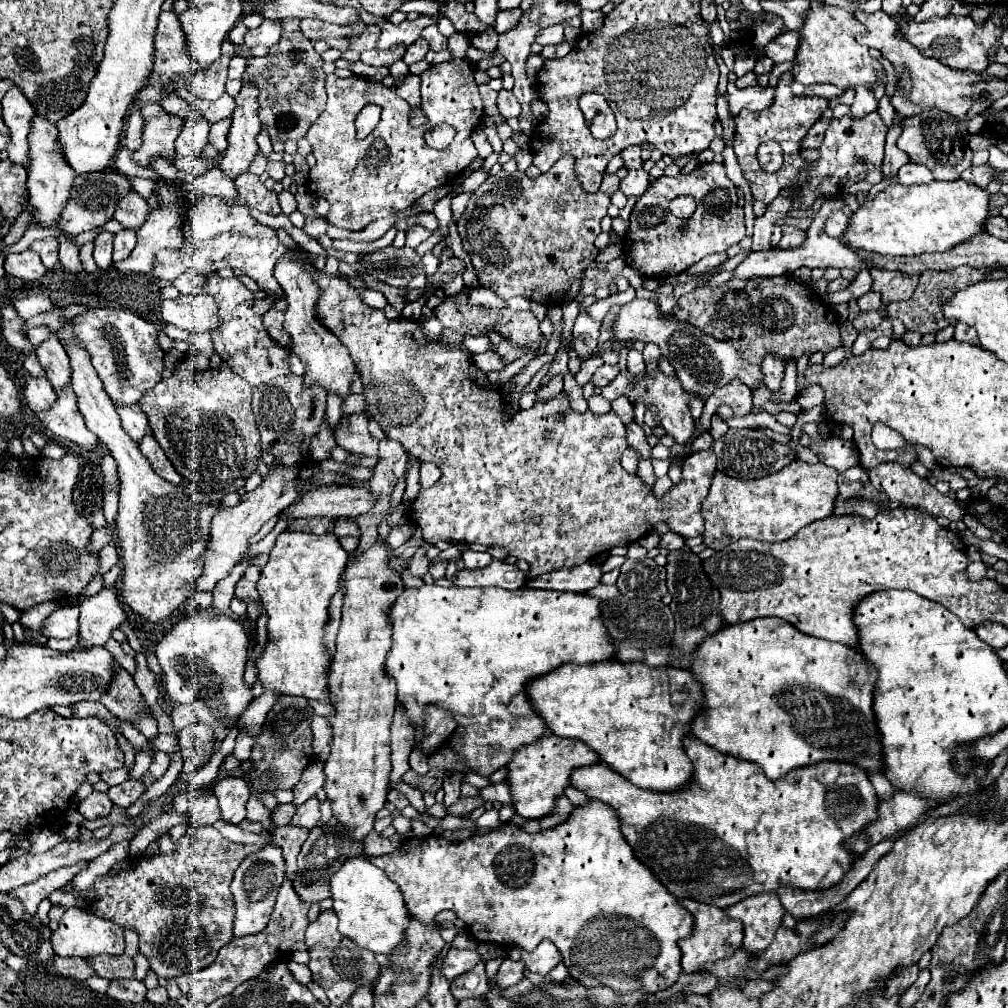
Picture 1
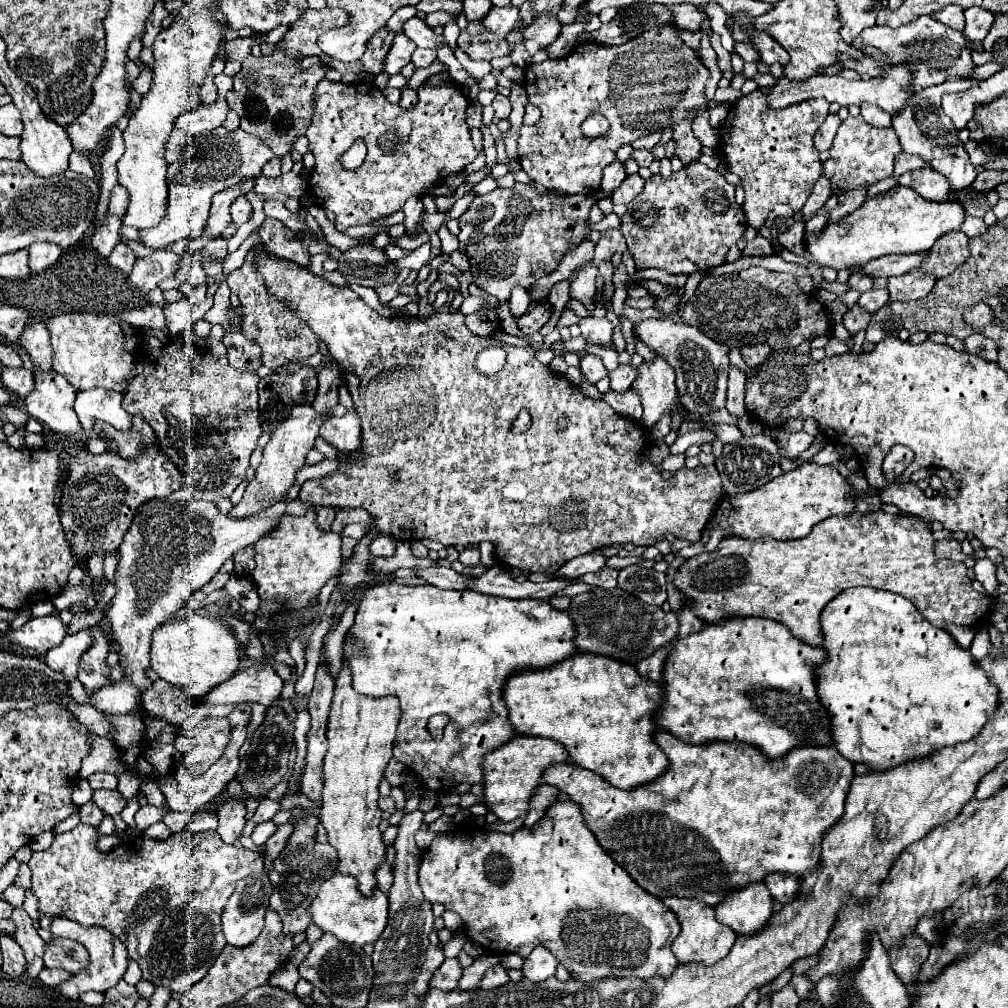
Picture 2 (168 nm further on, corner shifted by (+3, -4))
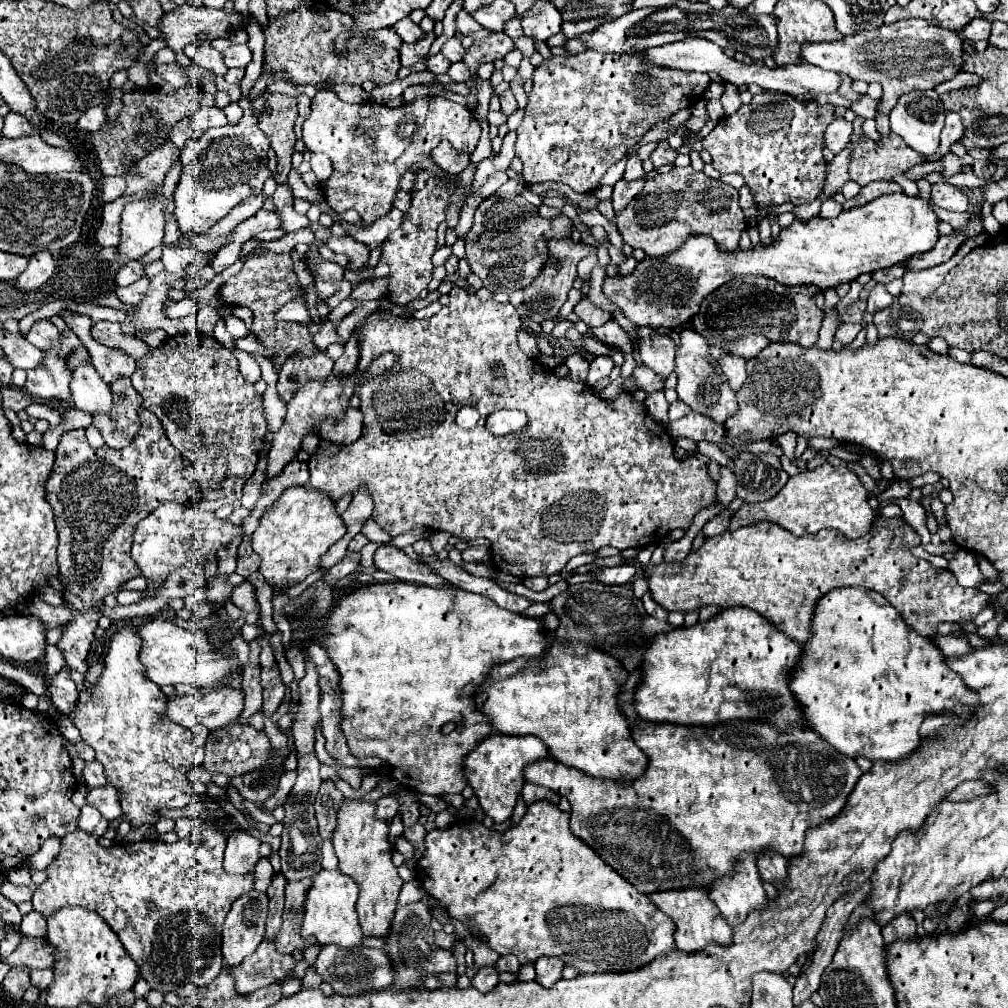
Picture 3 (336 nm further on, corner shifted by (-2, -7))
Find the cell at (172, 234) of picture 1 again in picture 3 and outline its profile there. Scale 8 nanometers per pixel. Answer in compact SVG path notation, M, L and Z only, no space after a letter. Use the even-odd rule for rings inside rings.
M248 99L240 101L240 107L244 109L240 123L208 129L208 133L200 139L188 141L180 155L182 175L174 191L174 217L182 235L208 231L222 217L226 217L234 205L250 195L258 195L264 181L270 177L266 165L270 141L258 129L256 117L250 113Z

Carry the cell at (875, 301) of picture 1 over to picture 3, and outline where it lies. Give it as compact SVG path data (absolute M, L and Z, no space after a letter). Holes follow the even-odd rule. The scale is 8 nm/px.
M876 283L874 289L870 291L870 297L868 297L868 311L876 313L878 309L886 309L892 305L892 301L894 301L894 297L886 291L886 287Z

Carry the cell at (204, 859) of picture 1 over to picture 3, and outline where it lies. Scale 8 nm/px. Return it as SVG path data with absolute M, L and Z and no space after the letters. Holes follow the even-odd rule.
M214 827L204 831L194 831L192 835L178 839L176 843L164 841L138 841L120 843L112 847L102 847L98 837L76 829L62 839L60 853L46 867L48 879L36 887L32 895L32 905L44 917L50 917L62 907L84 907L98 913L118 935L124 949L136 961L140 975L146 979L150 989L162 993L180 993L188 983L196 987L206 987L214 977L218 977L224 967L224 957L220 951L220 933L226 913L232 901L242 897L254 887L254 873L230 875L224 871L224 849L226 835Z

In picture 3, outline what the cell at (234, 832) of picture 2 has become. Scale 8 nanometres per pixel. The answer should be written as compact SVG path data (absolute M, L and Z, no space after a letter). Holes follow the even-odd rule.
M244 827L232 829L228 835L228 847L224 857L226 873L234 873L234 875L250 873L260 857L258 847L260 847L260 839L250 835L248 829Z

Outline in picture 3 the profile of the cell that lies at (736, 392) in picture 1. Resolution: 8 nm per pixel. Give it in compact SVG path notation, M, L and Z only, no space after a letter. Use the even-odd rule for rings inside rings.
M724 355L722 359L718 359L724 375L728 377L728 383L730 383L730 389L734 393L738 393L748 377L746 373L746 361L742 357L736 357L736 355Z

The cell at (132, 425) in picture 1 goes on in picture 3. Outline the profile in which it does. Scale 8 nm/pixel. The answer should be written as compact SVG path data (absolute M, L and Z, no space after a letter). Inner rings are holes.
M82 365L82 369L74 371L70 389L72 389L72 401L80 411L86 411L90 415L96 413L108 415L114 407L110 387L100 379L100 375L92 365Z

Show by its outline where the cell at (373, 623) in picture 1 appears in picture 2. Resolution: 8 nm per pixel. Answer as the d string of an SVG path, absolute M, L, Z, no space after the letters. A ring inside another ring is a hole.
M343 662L335 684L335 696L327 726L329 752L325 756L323 768L325 786L319 820L327 830L329 844L337 850L337 870L341 874L351 874L353 878L357 878L357 888L363 896L373 894L373 890L377 888L375 870L383 864L387 852L377 828L383 814L377 806L377 786L383 778L387 762L391 760L399 714L399 700L393 696L373 698L357 694L351 688L349 666L347 662Z

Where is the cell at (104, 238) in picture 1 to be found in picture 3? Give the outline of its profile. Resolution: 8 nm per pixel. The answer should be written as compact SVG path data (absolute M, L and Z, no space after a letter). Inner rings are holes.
M124 195L124 197L118 197L118 201L104 205L102 225L96 233L96 241L100 247L116 247L118 245L118 241L120 241L120 213L124 211L124 205L134 199L138 199L138 197Z

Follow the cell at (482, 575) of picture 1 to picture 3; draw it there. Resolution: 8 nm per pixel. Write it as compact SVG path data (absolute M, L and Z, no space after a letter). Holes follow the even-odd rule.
M380 545L374 553L374 565L380 571L394 575L400 581L428 585L428 587L446 587L448 581L434 573L426 563L412 561L402 549L392 545Z

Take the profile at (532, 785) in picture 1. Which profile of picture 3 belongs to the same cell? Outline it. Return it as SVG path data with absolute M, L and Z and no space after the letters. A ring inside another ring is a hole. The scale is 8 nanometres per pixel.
M492 733L488 739L478 743L478 747L466 757L464 769L466 769L466 779L470 787L474 789L474 795L480 801L480 807L488 817L492 817L496 823L502 823L512 817L516 799L526 783L524 779L524 767L530 765L532 761L546 759L550 757L548 747L534 735L524 735L524 737L514 737L514 735L500 735Z

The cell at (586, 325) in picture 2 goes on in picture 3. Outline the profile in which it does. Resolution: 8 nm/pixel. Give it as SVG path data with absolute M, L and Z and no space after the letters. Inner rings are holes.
M614 319L608 321L608 323L604 323L602 327L592 329L592 335L594 335L598 341L602 341L602 343L606 343L606 345L622 351L622 353L626 353L626 365L632 367L632 363L634 363L634 359L632 359L632 351L634 351L632 341L630 341L628 333L626 333Z

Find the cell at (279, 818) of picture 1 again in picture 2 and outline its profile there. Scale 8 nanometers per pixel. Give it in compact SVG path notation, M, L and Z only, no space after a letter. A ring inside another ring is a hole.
M269 820L269 822L263 822L263 824L259 824L255 830L253 830L253 834L251 834L251 840L253 840L253 844L257 846L257 850L261 850L263 846L265 846L265 842L269 840L269 836L273 834L277 830L277 826Z

